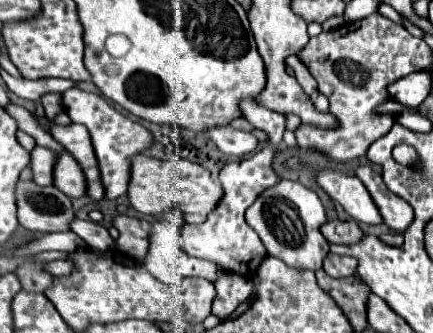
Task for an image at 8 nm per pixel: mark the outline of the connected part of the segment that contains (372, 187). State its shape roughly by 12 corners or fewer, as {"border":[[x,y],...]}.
{"border":[[358,167],[356,175],[378,205],[384,223],[404,233],[414,211],[388,191],[380,173]]}

